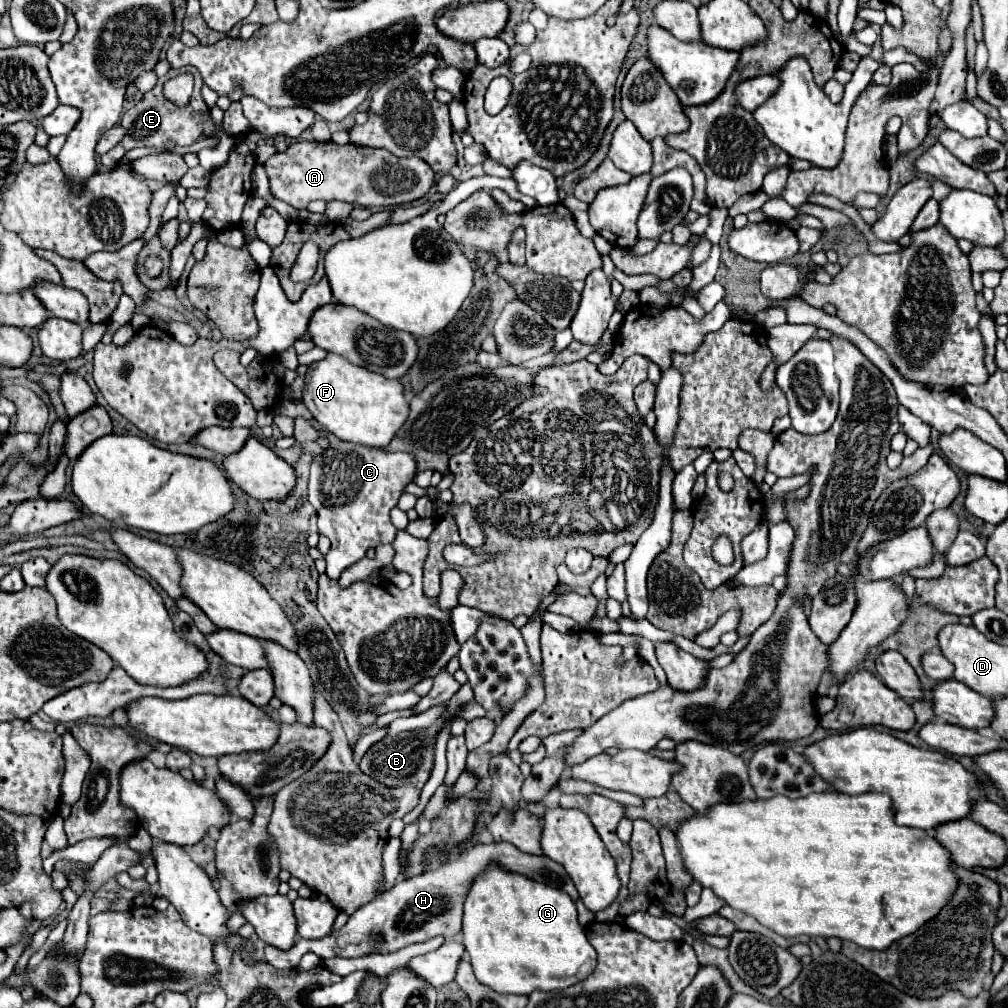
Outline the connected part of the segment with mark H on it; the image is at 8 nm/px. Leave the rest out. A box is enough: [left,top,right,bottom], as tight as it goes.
[264,843,578,969]

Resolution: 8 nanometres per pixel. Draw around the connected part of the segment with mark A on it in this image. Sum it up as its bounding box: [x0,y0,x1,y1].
[264,141,434,209]

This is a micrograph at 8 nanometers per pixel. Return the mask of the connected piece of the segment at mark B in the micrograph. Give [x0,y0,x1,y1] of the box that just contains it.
[360,723,440,789]

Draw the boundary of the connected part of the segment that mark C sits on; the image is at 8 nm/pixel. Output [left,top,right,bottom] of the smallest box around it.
[308,437,416,579]

